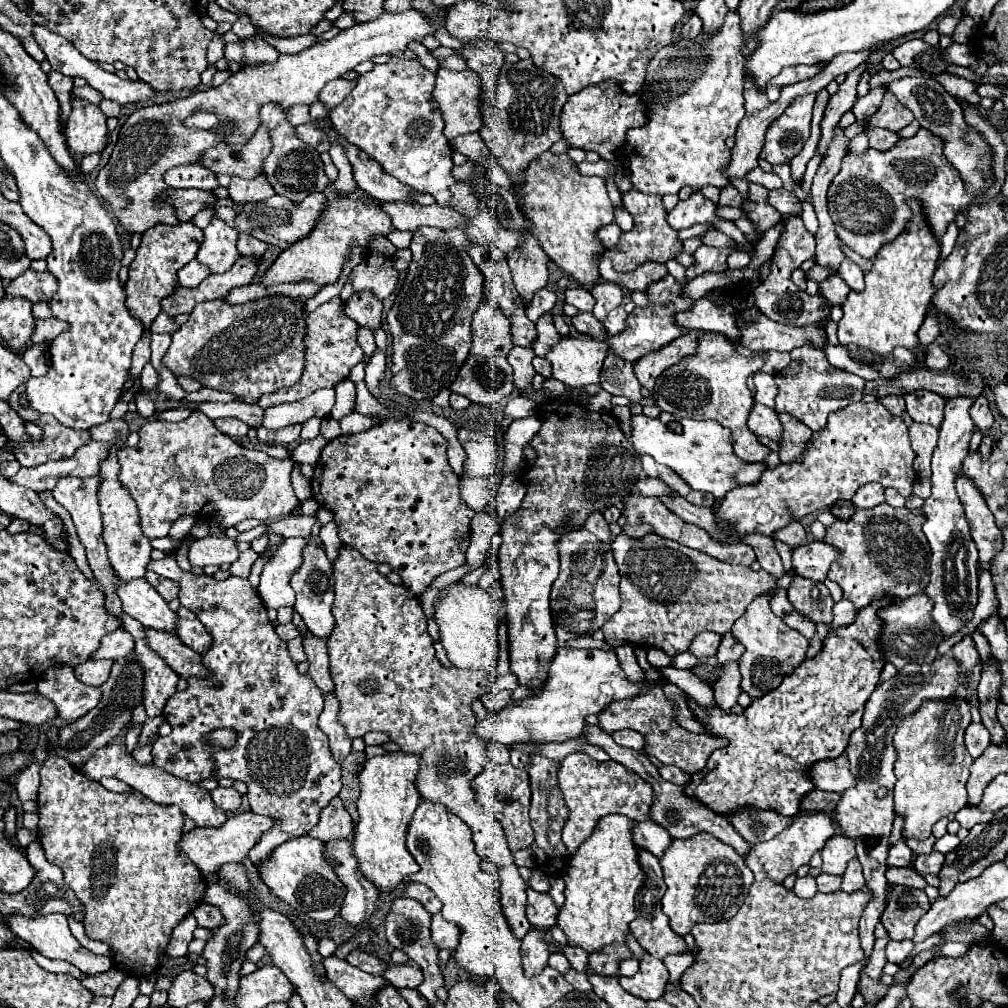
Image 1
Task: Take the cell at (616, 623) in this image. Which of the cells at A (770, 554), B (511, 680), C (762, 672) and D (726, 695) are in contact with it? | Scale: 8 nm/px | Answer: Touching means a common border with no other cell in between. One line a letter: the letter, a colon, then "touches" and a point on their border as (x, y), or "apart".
A: touches (768, 573)
B: apart
C: touches (747, 608)
D: apart

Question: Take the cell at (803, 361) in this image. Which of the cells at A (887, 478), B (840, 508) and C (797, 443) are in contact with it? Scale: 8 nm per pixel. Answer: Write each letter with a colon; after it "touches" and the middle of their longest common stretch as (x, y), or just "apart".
A: touches (834, 411)
B: apart
C: touches (798, 420)

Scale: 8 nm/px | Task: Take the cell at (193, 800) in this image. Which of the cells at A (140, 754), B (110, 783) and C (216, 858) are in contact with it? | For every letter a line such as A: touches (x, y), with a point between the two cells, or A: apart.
A: touches (139, 762)
B: touches (118, 780)
C: touches (213, 826)

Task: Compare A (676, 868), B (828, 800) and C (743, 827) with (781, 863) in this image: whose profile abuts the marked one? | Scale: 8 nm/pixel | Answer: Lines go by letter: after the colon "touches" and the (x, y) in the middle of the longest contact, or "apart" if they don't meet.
A: touches (748, 868)
B: touches (816, 811)
C: touches (776, 835)

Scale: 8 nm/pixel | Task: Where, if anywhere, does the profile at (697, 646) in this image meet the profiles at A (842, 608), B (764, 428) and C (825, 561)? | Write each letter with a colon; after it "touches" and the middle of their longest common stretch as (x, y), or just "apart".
A: apart
B: apart
C: apart

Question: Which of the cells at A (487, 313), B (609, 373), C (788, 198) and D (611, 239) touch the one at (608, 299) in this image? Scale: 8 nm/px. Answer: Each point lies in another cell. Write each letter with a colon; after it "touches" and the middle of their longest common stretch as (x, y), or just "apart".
A: apart
B: apart
C: apart
D: apart

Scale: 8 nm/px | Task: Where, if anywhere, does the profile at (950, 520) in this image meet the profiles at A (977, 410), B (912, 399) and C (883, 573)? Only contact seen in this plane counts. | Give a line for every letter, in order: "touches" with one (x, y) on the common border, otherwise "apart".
A: touches (970, 415)
B: touches (943, 412)
C: touches (928, 546)

